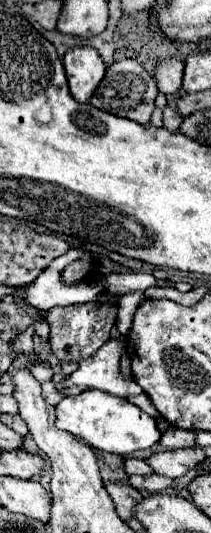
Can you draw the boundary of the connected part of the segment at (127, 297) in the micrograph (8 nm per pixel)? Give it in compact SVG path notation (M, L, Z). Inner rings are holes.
M128 292L118 298L120 310L118 310L118 324L116 326L122 336L128 336L130 326L132 326L132 316L134 316L136 308L144 302L144 298L146 298L144 292Z

